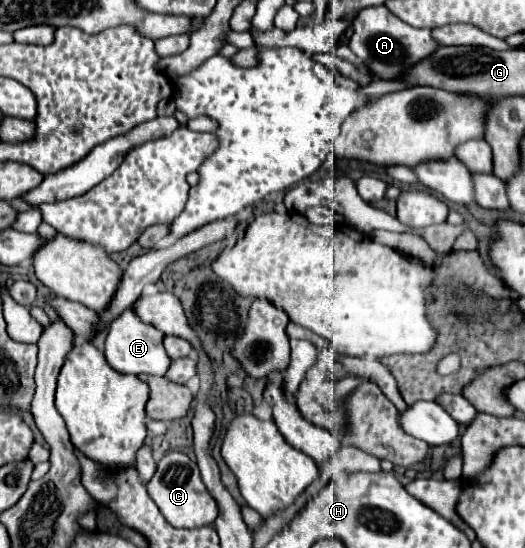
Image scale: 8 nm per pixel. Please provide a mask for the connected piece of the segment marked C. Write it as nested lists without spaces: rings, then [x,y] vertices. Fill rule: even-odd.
[[[170,450],[162,456],[156,474],[148,482],[148,494],[174,528],[202,528],[218,518],[218,502],[208,492],[200,478],[198,464],[192,462],[184,452]]]

